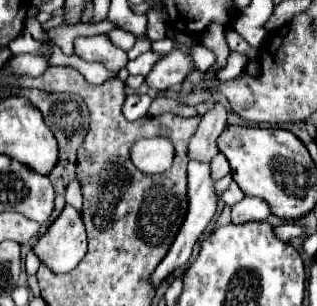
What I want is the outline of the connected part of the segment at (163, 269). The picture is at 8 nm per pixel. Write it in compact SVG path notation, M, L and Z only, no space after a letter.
M190 160L188 164L188 200L190 200L190 210L188 210L188 218L184 220L184 226L180 228L180 234L176 236L176 242L172 244L172 250L168 250L166 258L156 266L156 270L150 276L150 282L154 288L158 288L174 270L178 270L180 266L188 264L194 244L198 242L198 238L202 236L202 232L206 230L206 226L210 224L216 208L218 208L218 196L216 196L216 188L214 188L214 180L212 180L212 172L210 172L210 164L208 162L196 162Z

